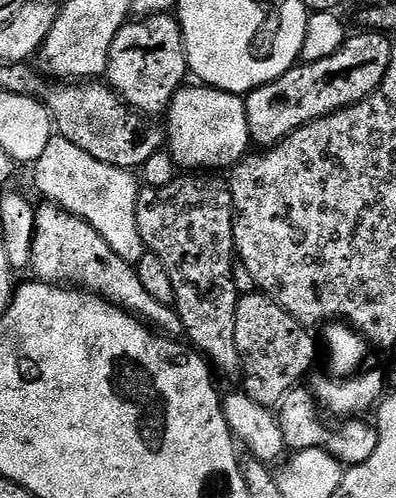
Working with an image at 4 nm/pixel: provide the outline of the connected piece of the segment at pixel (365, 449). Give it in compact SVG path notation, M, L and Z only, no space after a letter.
M296 387L284 396L277 411L278 423L283 432L286 448L290 452L306 451L309 448L319 448L331 453L344 466L357 466L366 463L378 447L378 433L372 425L365 425L364 420L350 418L342 420L334 430L322 425L317 415L317 403L312 394L303 387Z

